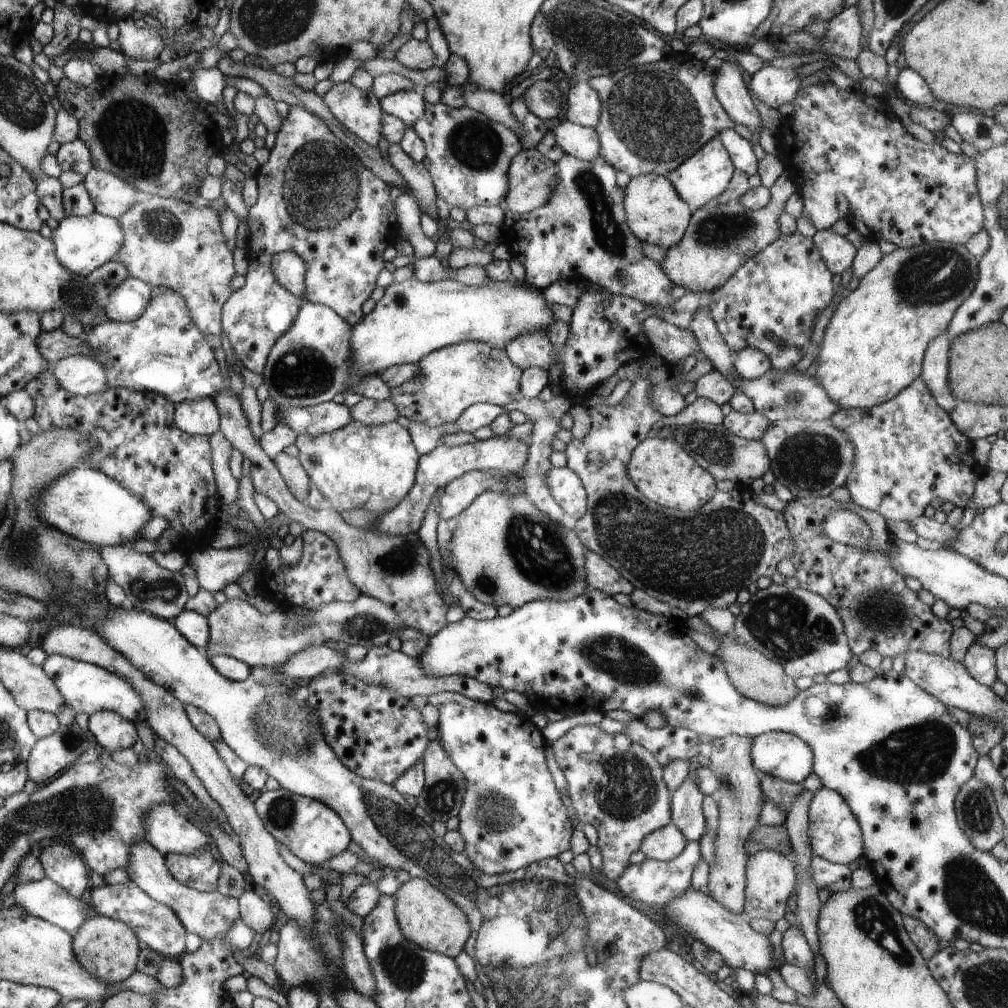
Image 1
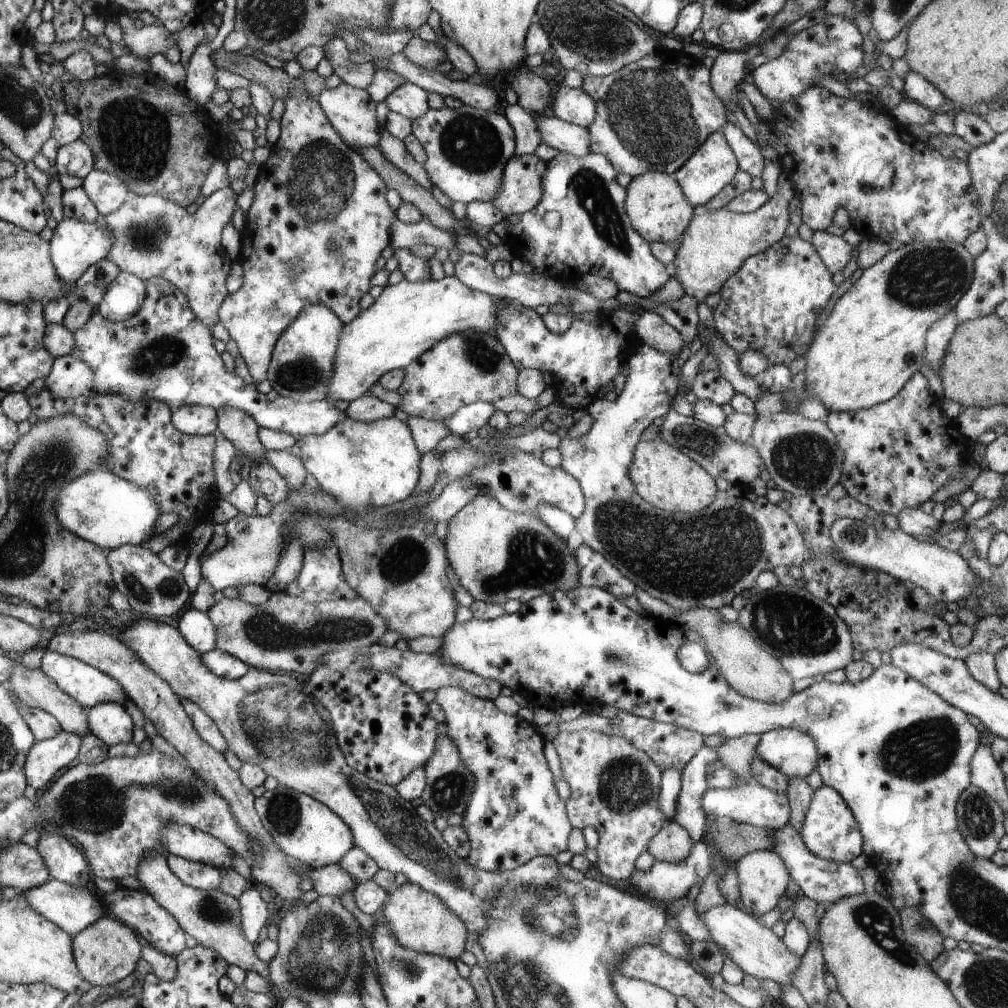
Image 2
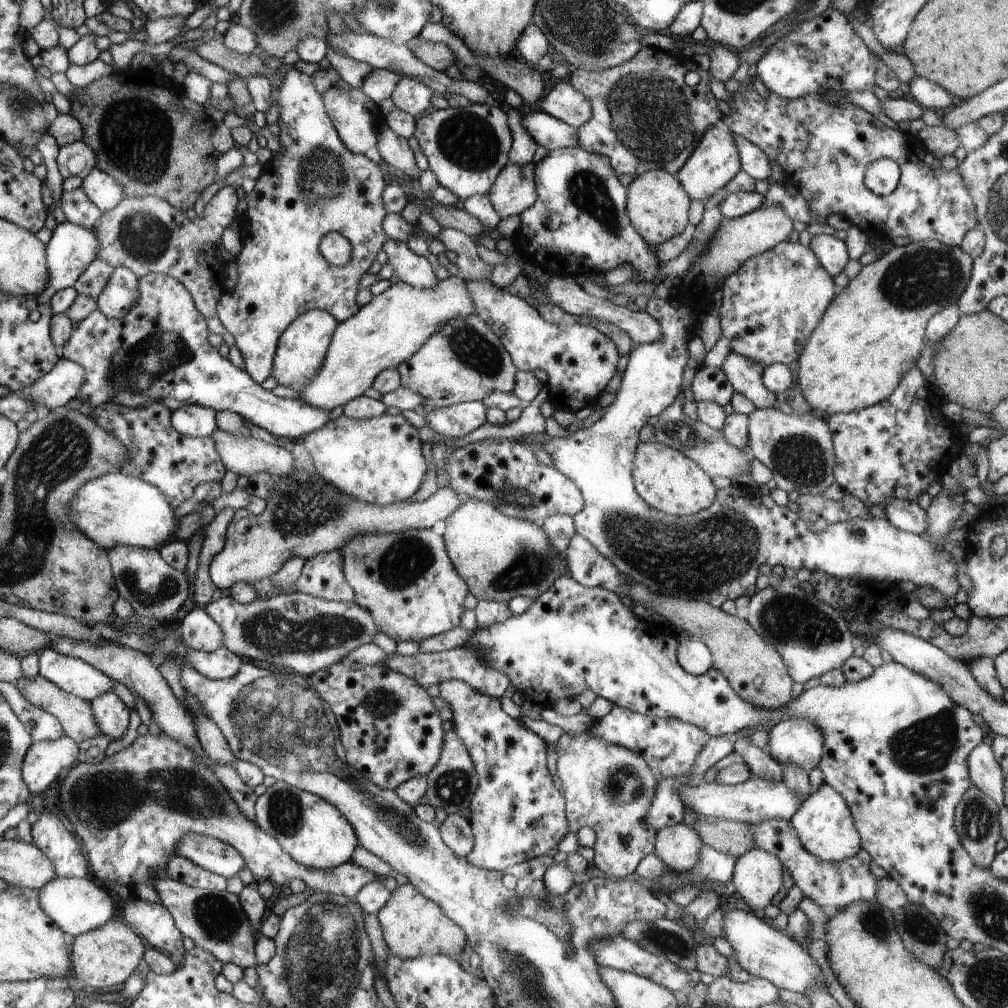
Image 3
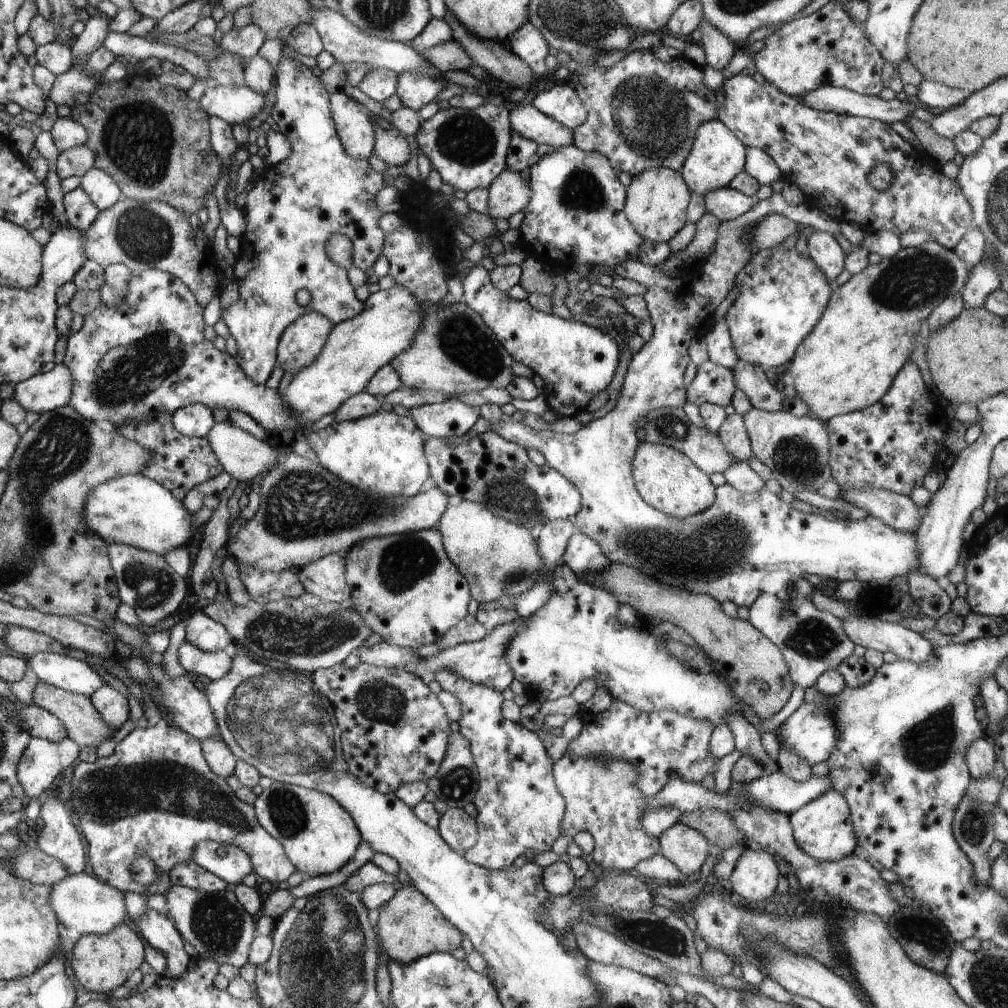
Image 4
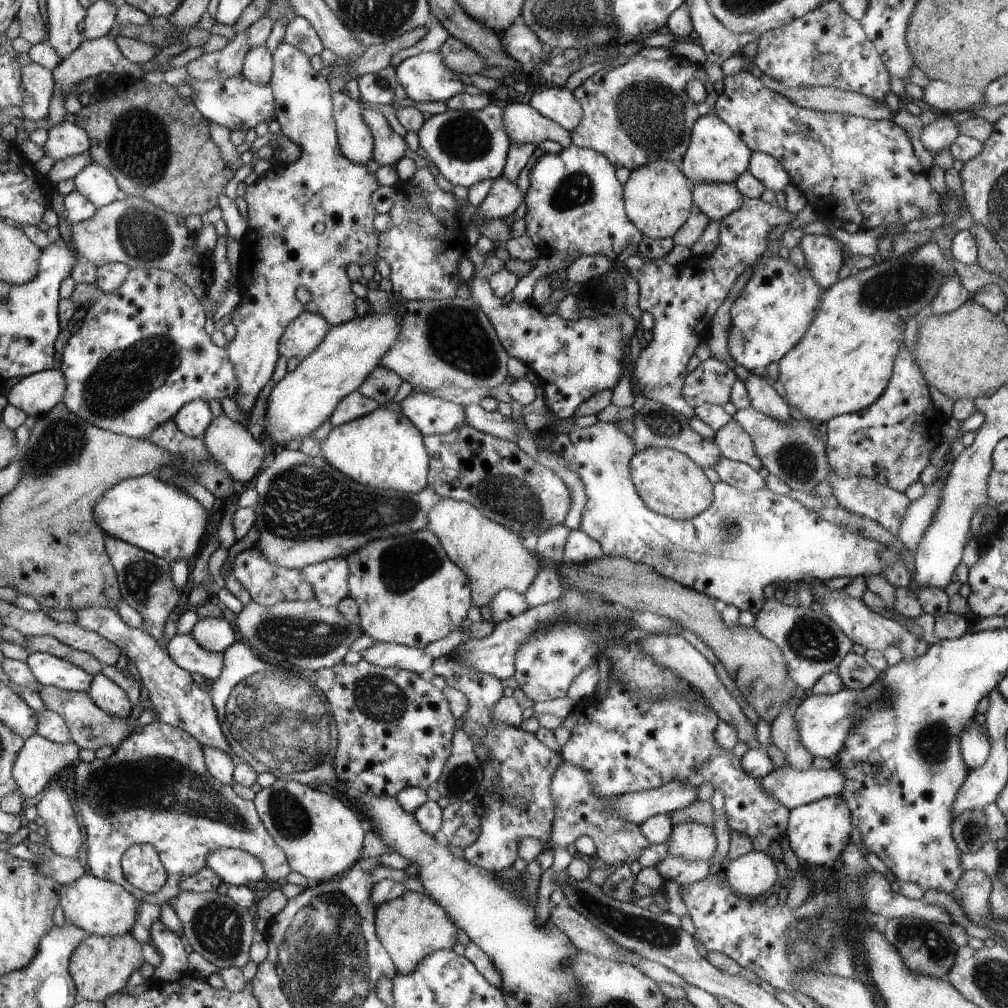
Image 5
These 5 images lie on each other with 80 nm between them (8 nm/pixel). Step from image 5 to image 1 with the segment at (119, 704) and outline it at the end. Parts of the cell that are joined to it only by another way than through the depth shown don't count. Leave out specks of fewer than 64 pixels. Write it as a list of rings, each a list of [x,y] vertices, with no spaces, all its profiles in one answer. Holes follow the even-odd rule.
[[[114,711],[95,712],[89,716],[88,728],[99,748],[106,749],[110,754],[132,749],[138,740],[136,726]]]

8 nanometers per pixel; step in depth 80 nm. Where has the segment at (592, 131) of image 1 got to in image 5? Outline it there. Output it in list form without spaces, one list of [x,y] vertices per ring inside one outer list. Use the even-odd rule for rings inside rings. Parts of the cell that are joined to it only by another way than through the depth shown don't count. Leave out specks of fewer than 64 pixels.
[[[523,103],[508,104],[504,108],[504,129],[510,143],[539,145],[544,140],[558,142],[566,148],[571,145],[571,134],[557,122],[542,116],[533,106]]]

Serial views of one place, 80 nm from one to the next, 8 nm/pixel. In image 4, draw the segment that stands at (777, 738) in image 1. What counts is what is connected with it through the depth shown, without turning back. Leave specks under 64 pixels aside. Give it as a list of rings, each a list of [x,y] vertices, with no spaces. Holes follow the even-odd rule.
[[[803,702],[779,726],[777,739],[779,746],[789,749],[814,766],[830,756],[838,733],[827,707]]]

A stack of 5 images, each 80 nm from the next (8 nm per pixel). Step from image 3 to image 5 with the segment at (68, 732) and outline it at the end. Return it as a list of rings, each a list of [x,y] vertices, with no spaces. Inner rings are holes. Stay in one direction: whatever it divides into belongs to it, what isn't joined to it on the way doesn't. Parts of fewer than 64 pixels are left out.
[[[42,687],[39,690],[39,697],[46,709],[59,714],[66,721],[71,740],[80,745],[80,748],[88,748],[95,752],[102,747],[112,747],[116,750],[120,743],[127,740],[130,734],[134,734],[140,728],[138,720],[134,722],[136,726],[132,726],[132,724],[128,724],[131,723],[128,717],[117,717],[101,709],[88,692]]]

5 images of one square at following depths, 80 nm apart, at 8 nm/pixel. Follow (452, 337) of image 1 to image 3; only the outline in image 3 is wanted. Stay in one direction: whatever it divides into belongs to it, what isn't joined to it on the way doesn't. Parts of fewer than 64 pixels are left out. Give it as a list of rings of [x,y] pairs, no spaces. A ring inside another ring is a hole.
[[[451,275],[431,289],[413,287],[408,283],[396,281],[381,294],[374,295],[372,300],[354,316],[339,324],[332,337],[331,346],[328,347],[323,367],[315,377],[312,377],[298,398],[318,408],[332,411],[339,404],[345,405],[364,395],[380,372],[386,369],[397,369],[403,362],[415,355],[425,341],[440,330],[440,327],[450,323],[451,320],[475,314],[475,300],[471,297],[467,283],[459,275]]]

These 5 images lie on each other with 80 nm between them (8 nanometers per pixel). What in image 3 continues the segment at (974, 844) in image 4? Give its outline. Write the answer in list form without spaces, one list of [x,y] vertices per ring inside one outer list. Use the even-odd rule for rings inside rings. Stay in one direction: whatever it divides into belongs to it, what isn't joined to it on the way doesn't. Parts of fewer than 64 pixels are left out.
[[[972,784],[957,802],[955,808],[955,827],[957,835],[961,838],[962,846],[969,852],[972,860],[983,867],[990,867],[990,863],[997,855],[996,842],[1002,837],[998,811],[999,806]]]

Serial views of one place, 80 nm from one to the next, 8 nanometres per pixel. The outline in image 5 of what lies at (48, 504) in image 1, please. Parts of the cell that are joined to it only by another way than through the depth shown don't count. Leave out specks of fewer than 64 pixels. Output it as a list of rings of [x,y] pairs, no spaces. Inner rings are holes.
[[[142,475],[115,484],[95,504],[93,515],[107,537],[123,540],[169,563],[188,560],[196,554],[200,548],[200,536],[204,536],[208,524],[208,512],[200,506],[200,501],[152,475]]]

